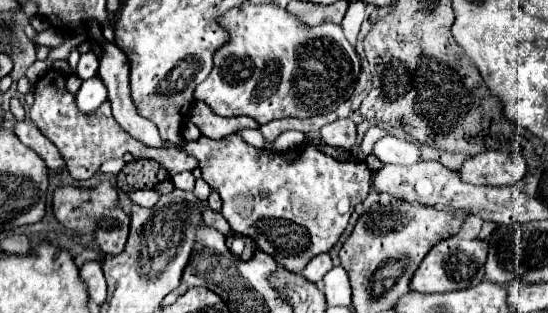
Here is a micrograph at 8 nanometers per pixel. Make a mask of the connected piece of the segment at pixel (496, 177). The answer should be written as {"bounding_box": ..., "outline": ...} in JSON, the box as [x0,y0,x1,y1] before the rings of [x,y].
{"bounding_box":[459,150,527,186],"outline":[[[487,150],[473,158],[467,158],[459,172],[461,178],[469,184],[511,186],[525,176],[527,162],[519,152]]]}

